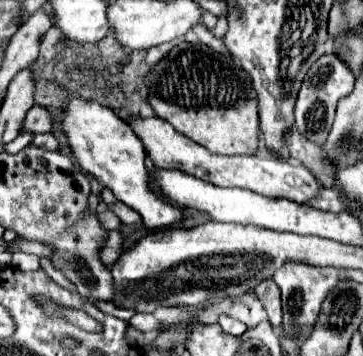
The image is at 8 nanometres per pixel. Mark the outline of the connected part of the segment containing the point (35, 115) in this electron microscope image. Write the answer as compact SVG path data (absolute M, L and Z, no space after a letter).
M35 104L35 106L27 112L27 118L25 118L25 122L23 122L23 128L29 130L29 132L35 132L35 134L53 132L53 118L51 118L51 114L45 110L45 106Z

